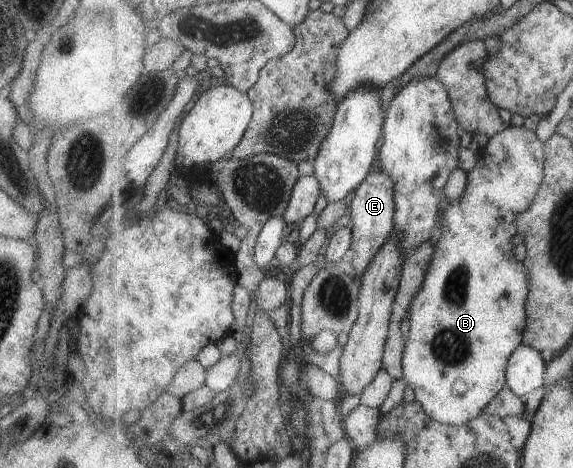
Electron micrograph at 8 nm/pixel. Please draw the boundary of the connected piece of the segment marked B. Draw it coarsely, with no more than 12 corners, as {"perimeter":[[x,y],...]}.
{"perimeter":[[545,143],[478,149],[414,294],[406,384],[463,426],[527,328],[517,220]]}

